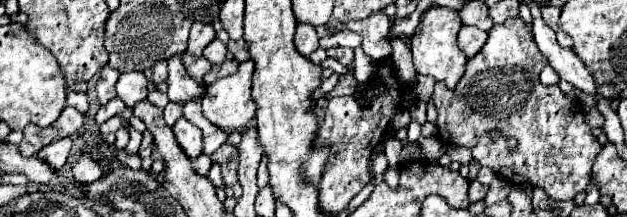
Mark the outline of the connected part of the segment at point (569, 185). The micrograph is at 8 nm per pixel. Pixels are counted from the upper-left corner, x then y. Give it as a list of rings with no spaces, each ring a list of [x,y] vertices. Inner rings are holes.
[[[510,17],[500,25],[494,25],[488,31],[486,45],[466,63],[466,71],[458,81],[458,89],[450,93],[440,93],[440,83],[434,85],[432,101],[438,111],[438,135],[444,143],[462,145],[472,151],[472,157],[480,163],[490,167],[498,177],[508,179],[510,183],[530,183],[538,185],[546,191],[550,199],[568,201],[574,199],[576,193],[586,191],[590,183],[590,167],[602,145],[590,133],[590,125],[584,119],[584,111],[580,105],[566,97],[558,85],[542,85],[538,75],[548,65],[548,59],[540,53],[532,25],[524,23],[520,17]],[[490,129],[500,129],[504,135],[512,135],[518,141],[518,147],[510,151],[504,139],[492,141],[488,137]]]

